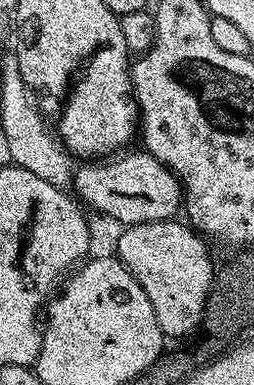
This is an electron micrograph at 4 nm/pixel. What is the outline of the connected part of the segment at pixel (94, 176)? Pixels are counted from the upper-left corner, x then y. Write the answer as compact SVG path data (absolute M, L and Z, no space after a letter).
M143 149L116 154L81 162L84 164L75 168L74 188L79 202L119 225L161 223L164 219L172 219L175 211L179 212L182 207L182 188L176 174Z

